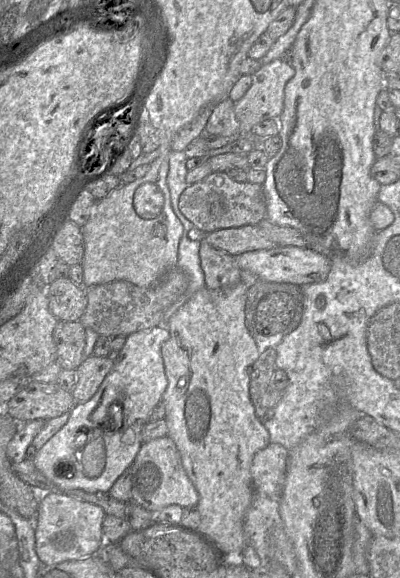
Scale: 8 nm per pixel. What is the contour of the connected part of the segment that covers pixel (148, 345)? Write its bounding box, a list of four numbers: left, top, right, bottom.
[33,325,170,493]

